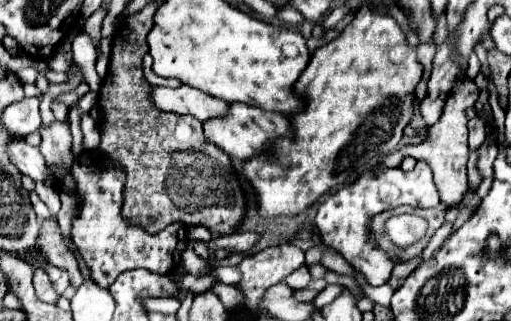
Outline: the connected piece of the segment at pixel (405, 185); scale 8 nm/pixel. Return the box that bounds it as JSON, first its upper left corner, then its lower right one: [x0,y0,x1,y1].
[315,161,439,285]

